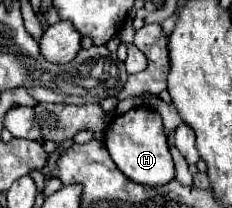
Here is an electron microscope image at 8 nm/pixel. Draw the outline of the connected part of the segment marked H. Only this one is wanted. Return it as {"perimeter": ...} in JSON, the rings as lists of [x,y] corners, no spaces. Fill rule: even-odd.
{"perimeter":[[[138,106],[126,114],[118,114],[104,132],[104,146],[118,166],[118,170],[132,182],[146,186],[160,186],[174,178],[174,162],[168,150],[168,140],[164,134],[162,118],[156,110]]]}

